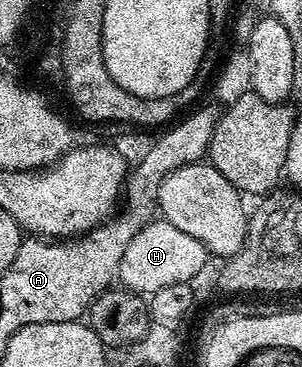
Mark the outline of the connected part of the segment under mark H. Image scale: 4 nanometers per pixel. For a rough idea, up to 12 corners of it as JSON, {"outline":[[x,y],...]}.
{"outline":[[163,217],[122,253],[119,282],[150,297],[191,284],[207,265],[202,241]]}

